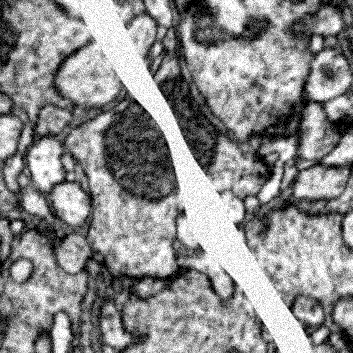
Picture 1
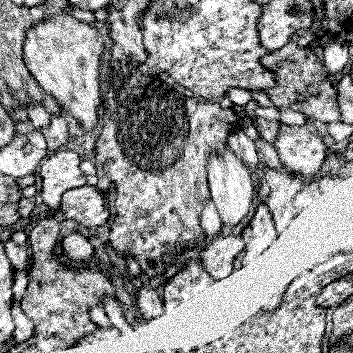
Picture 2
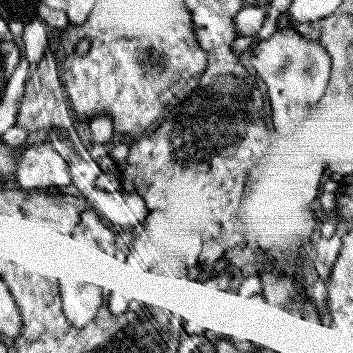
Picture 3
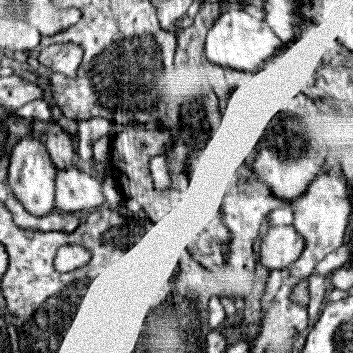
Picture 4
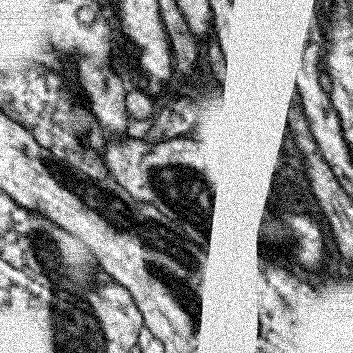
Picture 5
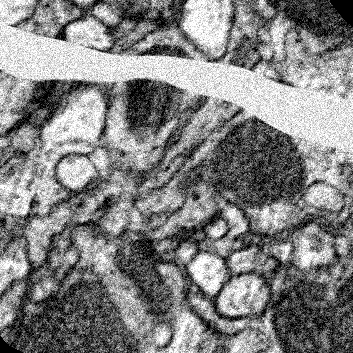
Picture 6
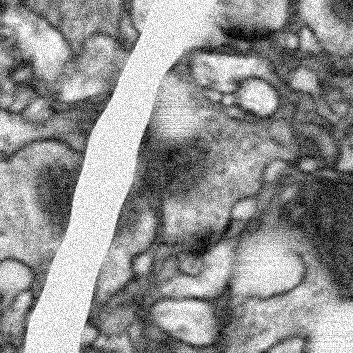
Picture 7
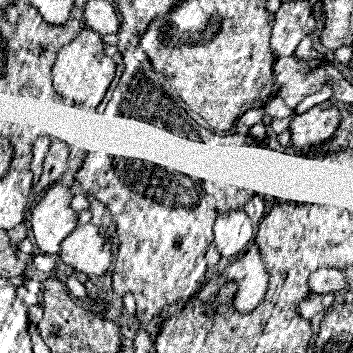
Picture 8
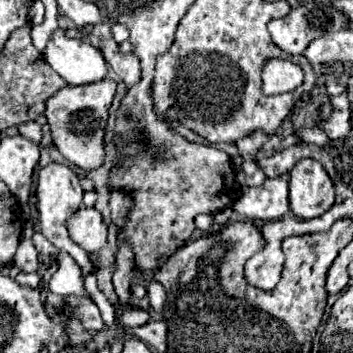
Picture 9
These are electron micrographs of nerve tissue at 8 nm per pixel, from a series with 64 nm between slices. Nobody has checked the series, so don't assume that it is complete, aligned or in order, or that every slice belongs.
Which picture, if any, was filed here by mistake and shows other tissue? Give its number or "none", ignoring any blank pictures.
5

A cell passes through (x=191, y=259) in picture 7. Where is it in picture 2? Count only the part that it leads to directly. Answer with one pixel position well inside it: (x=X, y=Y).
(x=241, y=144)

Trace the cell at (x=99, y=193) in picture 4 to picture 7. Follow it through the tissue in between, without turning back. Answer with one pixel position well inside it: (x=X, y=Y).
(x=217, y=263)

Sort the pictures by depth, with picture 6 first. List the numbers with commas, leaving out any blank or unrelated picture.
6, 4, 9, 7, 3, 2, 8, 1

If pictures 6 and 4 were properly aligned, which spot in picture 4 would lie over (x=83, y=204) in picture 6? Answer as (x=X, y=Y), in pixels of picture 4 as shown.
(x=242, y=264)

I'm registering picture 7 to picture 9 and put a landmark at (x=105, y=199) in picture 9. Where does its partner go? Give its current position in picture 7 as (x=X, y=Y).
(x=230, y=115)

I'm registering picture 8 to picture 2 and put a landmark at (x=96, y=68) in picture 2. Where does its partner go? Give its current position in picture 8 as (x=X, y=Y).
(x=109, y=79)

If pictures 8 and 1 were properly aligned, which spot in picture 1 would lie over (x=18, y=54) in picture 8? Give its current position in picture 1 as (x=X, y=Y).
(x=21, y=50)

